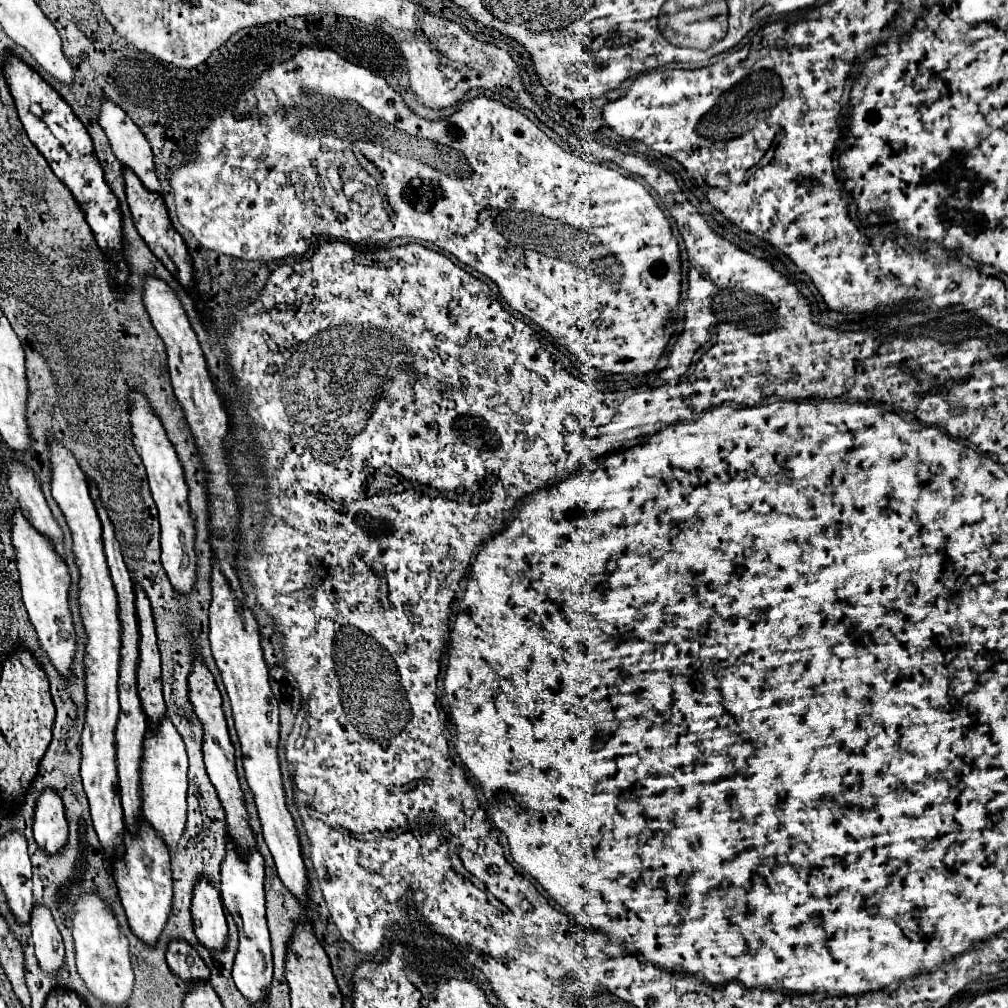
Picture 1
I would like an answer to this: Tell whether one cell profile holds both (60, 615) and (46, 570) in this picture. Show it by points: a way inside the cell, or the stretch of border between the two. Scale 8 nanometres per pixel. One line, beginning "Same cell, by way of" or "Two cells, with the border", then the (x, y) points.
Same cell, by way of (49, 593)

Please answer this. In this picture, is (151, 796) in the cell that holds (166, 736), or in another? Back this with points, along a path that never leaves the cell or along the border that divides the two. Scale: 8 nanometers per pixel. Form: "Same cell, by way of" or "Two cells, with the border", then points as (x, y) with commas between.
Same cell, by way of (167, 766)

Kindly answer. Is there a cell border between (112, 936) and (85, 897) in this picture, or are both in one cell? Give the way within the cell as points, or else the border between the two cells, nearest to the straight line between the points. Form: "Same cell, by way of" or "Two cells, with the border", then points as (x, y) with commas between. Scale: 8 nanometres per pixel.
Same cell, by way of (97, 916)

